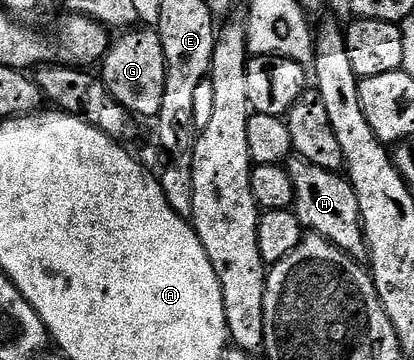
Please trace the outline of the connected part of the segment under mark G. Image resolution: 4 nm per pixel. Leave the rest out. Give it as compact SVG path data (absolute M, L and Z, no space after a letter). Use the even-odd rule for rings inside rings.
M128 29L119 37L111 40L108 52L104 54L102 60L102 78L104 80L104 88L107 89L113 99L128 111L132 112L133 116L149 115L155 117L160 114L162 109L162 93L166 93L166 57L162 49L162 41L160 40L160 32L156 29Z

